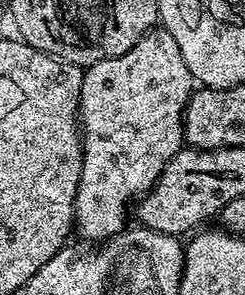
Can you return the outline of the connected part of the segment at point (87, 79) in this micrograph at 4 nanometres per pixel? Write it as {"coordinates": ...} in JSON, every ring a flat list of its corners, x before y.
{"coordinates":[[158,26,146,33,145,36,132,46,124,54,116,58,101,60,95,64,89,65,83,71,82,85,80,86,80,102,78,103,78,122,82,134,82,169,80,170,80,186,76,190,76,202,74,203,74,222,76,232,83,236,86,242,105,242,114,236,117,232,123,231,127,227,126,207,129,206,130,200,137,202,149,192,150,188,160,178,164,166,172,162,172,158,177,152,182,151,184,147,184,137,182,135,182,117,186,115,186,103,190,100,190,93,195,91,196,81,194,75,184,66,184,57,180,54,180,46,176,46,176,38,168,34,165,28]]}

